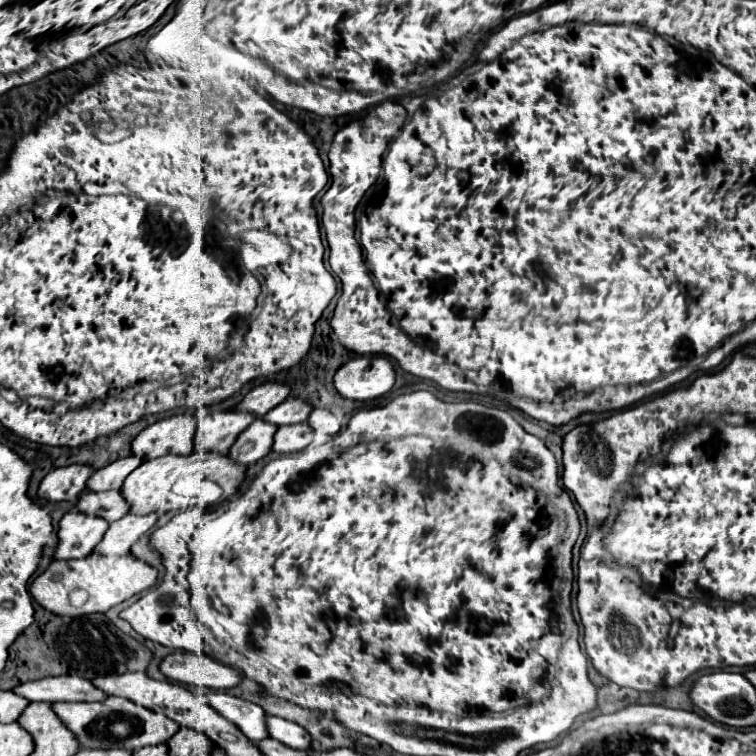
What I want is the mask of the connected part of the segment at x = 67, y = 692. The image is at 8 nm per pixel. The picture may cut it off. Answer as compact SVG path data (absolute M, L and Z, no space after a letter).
M61 675L61 677L43 677L37 681L27 681L13 689L19 697L27 697L27 701L103 701L107 695L101 693L91 681L77 675Z

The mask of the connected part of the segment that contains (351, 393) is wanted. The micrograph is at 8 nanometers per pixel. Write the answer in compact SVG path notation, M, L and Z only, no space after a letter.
M361 355L335 373L335 389L341 397L351 401L369 401L385 395L395 383L395 371L389 359L375 355Z

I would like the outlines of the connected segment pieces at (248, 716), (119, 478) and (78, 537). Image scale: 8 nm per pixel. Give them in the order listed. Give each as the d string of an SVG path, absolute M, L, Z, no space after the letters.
M207 693L201 695L201 701L211 705L221 717L225 717L235 727L239 727L239 731L251 741L259 741L267 737L265 713L259 705L237 699L229 693Z
M125 457L125 459L117 459L113 463L109 463L107 467L95 471L91 475L91 481L87 481L85 489L87 491L109 491L109 489L119 489L119 485L123 485L125 477L137 469L143 461L139 461L139 457Z
M65 513L59 521L59 543L55 547L53 559L83 559L93 547L103 539L109 523L101 517L91 517L83 513Z

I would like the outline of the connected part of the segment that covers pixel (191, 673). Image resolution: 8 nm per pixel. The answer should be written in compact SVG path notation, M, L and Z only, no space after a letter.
M193 653L167 655L161 661L159 671L173 681L187 683L187 685L201 685L209 689L231 689L241 681L235 669L217 663L215 659L209 659L205 655L201 659Z

